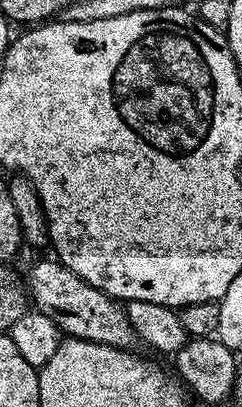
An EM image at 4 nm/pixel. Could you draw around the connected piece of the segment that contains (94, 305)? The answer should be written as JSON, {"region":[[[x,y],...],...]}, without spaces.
{"region":[[[59,260],[51,261],[40,262],[37,266],[30,267],[26,273],[26,285],[34,309],[50,316],[50,320],[58,324],[61,335],[131,351],[138,339],[134,328],[130,328],[130,320],[121,303],[86,284],[86,280],[74,276],[74,272],[70,272],[70,268],[63,266]]]}

